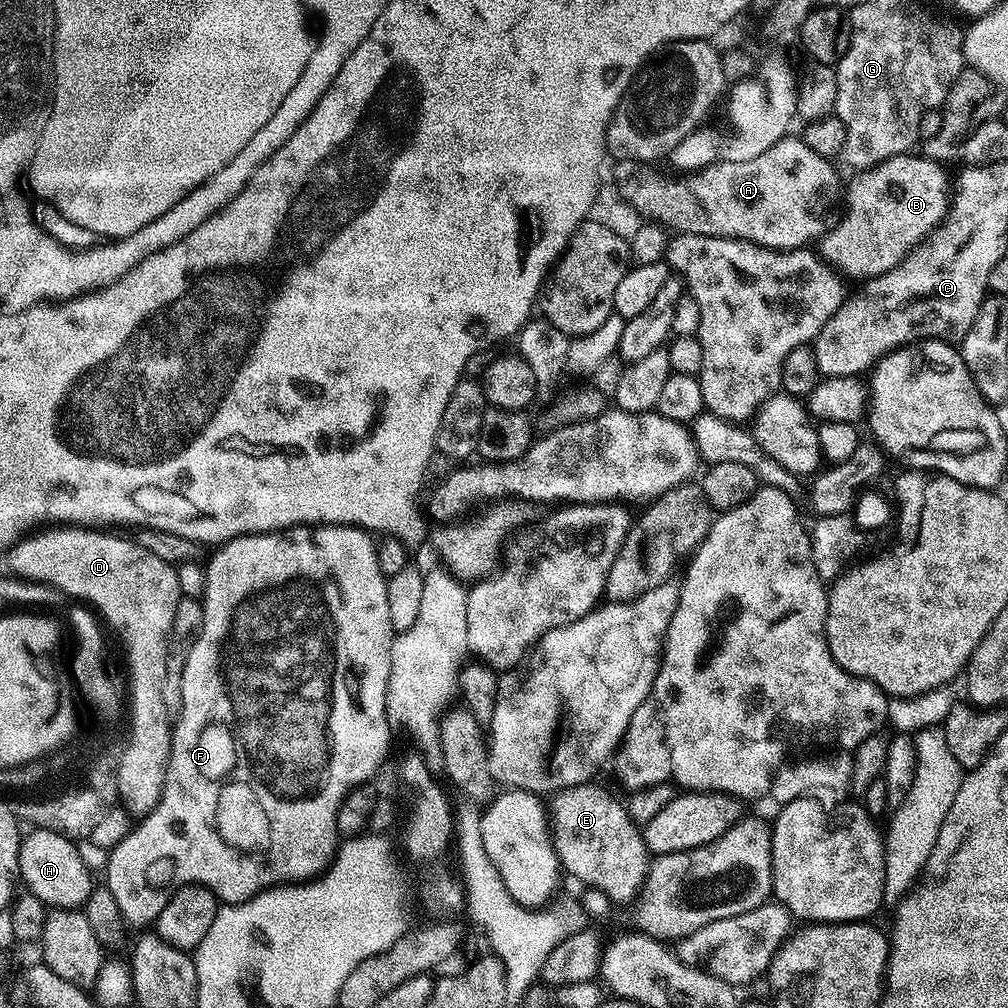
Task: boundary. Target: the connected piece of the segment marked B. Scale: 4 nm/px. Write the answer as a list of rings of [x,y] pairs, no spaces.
[[[905,154],[857,171],[853,175],[856,177],[846,184],[848,209],[845,210],[844,217],[837,224],[835,221],[819,241],[818,252],[824,263],[845,277],[853,276],[856,282],[870,280],[898,267],[905,256],[940,225],[947,212],[950,180],[947,180],[944,168],[943,163],[929,160],[923,154]]]

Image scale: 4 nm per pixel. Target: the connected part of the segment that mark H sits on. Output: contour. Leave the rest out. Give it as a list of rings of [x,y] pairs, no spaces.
[[[33,827],[31,831],[29,836],[27,833],[21,839],[18,854],[18,876],[23,887],[33,892],[49,909],[83,909],[86,898],[94,887],[94,881],[88,873],[88,864],[84,861],[83,854],[76,849],[77,841],[45,828]]]

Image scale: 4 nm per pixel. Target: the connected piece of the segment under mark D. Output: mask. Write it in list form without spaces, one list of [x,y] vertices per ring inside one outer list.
[[[52,526],[47,530],[37,531],[35,534],[25,535],[16,541],[6,553],[8,559],[7,571],[14,577],[20,577],[24,580],[35,580],[38,583],[52,584],[59,588],[65,597],[77,596],[77,601],[87,602],[103,619],[108,619],[112,623],[114,631],[120,635],[120,640],[124,643],[124,648],[128,651],[128,684],[132,687],[132,700],[130,696],[130,718],[132,714],[132,737],[127,738],[124,745],[124,751],[120,762],[117,766],[117,790],[119,792],[119,803],[125,812],[132,818],[143,818],[149,816],[158,806],[160,795],[164,789],[164,779],[166,778],[166,769],[168,768],[168,759],[170,758],[170,750],[172,749],[172,730],[173,725],[170,723],[170,713],[166,705],[162,702],[162,686],[164,679],[168,673],[168,649],[170,647],[169,640],[172,634],[172,623],[174,622],[174,610],[180,601],[180,587],[178,586],[178,574],[173,565],[162,562],[162,558],[158,558],[155,554],[150,554],[150,550],[146,550],[135,539],[123,540],[120,536],[107,536],[107,531],[93,530],[88,526]]]

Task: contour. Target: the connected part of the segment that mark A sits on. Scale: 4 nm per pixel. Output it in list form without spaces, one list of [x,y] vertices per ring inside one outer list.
[[[785,138],[778,141],[774,146],[770,146],[770,150],[766,150],[766,154],[758,154],[758,158],[750,158],[750,162],[734,162],[733,160],[721,160],[717,163],[710,164],[706,168],[689,171],[687,174],[680,174],[680,177],[667,176],[664,172],[656,169],[657,165],[652,162],[642,160],[629,160],[627,158],[619,161],[620,165],[613,170],[612,176],[616,179],[616,188],[620,191],[620,196],[633,208],[636,212],[644,215],[645,221],[663,226],[665,229],[671,230],[673,233],[687,232],[690,235],[698,236],[725,236],[728,240],[748,240],[752,244],[760,244],[764,248],[779,248],[787,250],[789,248],[802,248],[811,245],[813,242],[821,239],[822,233],[829,227],[828,211],[836,204],[836,199],[842,196],[842,180],[836,177],[836,168],[831,159],[826,156],[814,154],[814,150],[810,150],[810,146],[806,146],[803,138]]]

